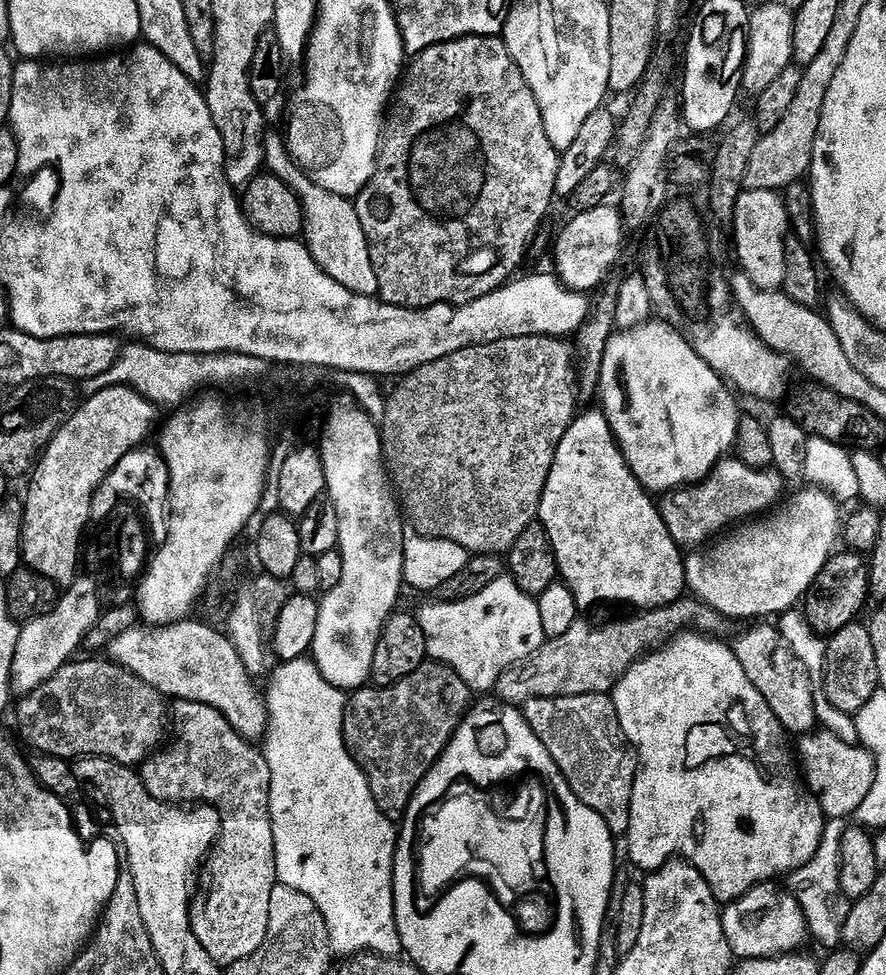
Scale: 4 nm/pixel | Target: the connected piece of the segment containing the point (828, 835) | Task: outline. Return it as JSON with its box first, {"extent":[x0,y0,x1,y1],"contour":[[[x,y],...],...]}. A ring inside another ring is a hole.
{"extent":[790,820,850,950],"contour":[[[828,820],[824,826],[824,837],[814,858],[810,858],[806,866],[797,868],[790,876],[790,888],[802,906],[811,939],[816,939],[824,950],[836,950],[841,947],[842,926],[846,922],[850,907],[849,901],[840,891],[840,847],[845,827],[844,820]]]}

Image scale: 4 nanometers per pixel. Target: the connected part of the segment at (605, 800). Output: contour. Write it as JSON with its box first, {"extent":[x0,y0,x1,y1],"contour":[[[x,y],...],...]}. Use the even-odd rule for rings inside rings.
{"extent":[522,692,640,837],"contour":[[[595,692],[534,698],[522,705],[522,711],[534,734],[538,734],[542,746],[550,750],[550,758],[554,758],[570,790],[574,790],[583,804],[590,806],[590,810],[606,821],[613,837],[627,837],[630,798],[636,773],[640,771],[640,756],[622,730],[611,695]]]}

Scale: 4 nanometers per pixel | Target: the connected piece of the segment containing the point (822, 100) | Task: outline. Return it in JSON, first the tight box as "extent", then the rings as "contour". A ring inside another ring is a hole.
{"extent":[744,50,846,192],"contour":[[[825,50],[810,62],[802,74],[802,83],[798,86],[798,95],[790,106],[790,111],[774,126],[774,130],[761,135],[754,154],[750,154],[750,167],[746,170],[744,186],[747,190],[770,190],[780,192],[791,186],[795,180],[809,175],[814,154],[814,142],[818,138],[818,122],[822,122],[822,106],[826,106],[826,90],[834,82],[834,74],[846,62],[843,50]]]}

